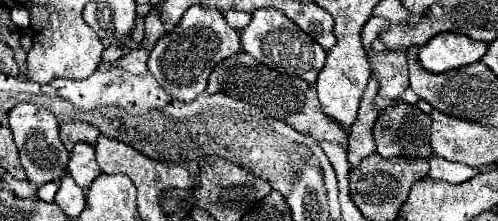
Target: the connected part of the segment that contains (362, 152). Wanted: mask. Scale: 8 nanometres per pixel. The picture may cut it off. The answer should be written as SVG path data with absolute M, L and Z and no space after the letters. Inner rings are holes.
M371 78L367 84L367 90L363 92L363 100L359 106L359 118L357 122L349 128L349 138L347 138L347 160L349 166L355 168L363 158L375 152L375 138L373 138L373 126L377 122L377 116L381 114L379 108L373 106L373 98L377 94L377 80Z

